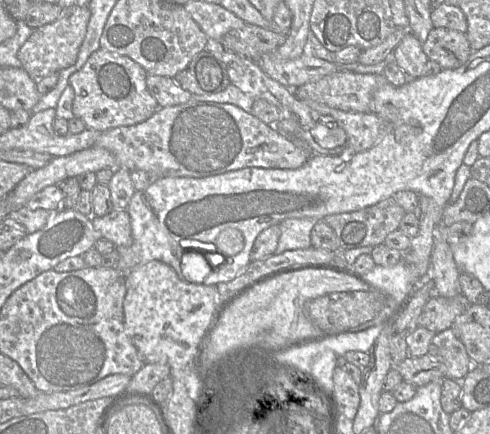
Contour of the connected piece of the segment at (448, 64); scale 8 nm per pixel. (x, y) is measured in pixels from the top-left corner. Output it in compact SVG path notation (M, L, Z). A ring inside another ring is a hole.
M433 28L422 45L423 51L429 60L437 62L442 69L457 69L469 59L472 49L466 34L447 28Z

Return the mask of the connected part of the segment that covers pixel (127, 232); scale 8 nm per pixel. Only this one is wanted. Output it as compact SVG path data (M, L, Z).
M114 209L111 213L105 216L91 216L91 218L94 229L101 239L107 239L111 241L115 245L115 247L129 247L132 245L133 237L131 231L131 222L127 210Z

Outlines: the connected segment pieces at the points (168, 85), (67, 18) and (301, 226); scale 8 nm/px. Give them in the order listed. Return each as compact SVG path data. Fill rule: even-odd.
M147 75L146 85L160 108L188 103L192 94L180 87L174 79L166 76Z
M75 5L64 8L60 17L54 22L34 29L18 52L18 58L25 71L35 80L39 80L51 74L58 74L75 64L90 17L88 6Z
M288 218L282 221L279 224L281 235L274 254L312 247L311 231L318 221L316 218Z

